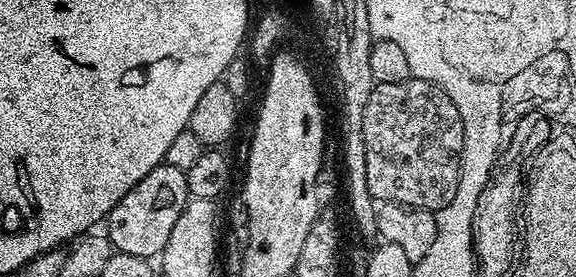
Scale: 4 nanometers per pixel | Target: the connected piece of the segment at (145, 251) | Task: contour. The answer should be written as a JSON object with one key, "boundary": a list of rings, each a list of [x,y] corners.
{"boundary":[[[166,164],[154,167],[154,171],[150,171],[150,175],[146,175],[146,179],[134,183],[134,187],[130,187],[130,191],[126,191],[126,195],[122,195],[122,199],[108,213],[106,235],[110,239],[113,250],[126,255],[138,255],[149,259],[159,258],[166,247],[166,239],[170,239],[170,231],[174,231],[174,222],[178,220],[178,215],[182,215],[188,200],[190,200],[188,175],[185,170]]]}

